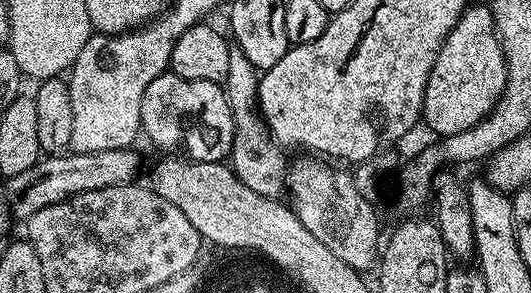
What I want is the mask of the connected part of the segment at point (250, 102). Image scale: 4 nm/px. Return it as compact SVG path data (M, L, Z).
M230 46L229 52L231 58L223 84L233 118L233 148L229 150L228 162L235 177L239 177L239 181L243 181L243 185L250 187L254 193L284 200L287 195L287 159L281 156L282 148L274 142L269 126L257 110L258 69L251 65L251 61L247 61L247 57L243 57L243 51L237 46Z

